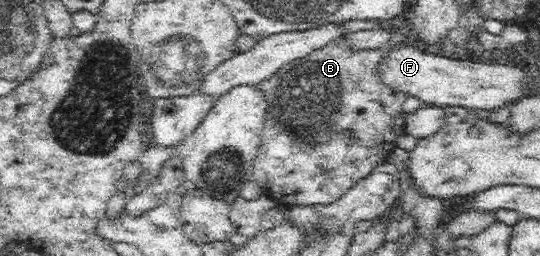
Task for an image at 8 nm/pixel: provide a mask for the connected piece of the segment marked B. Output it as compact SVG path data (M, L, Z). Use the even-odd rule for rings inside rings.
M389 26L388 31L390 38L378 48L357 48L357 45L353 44L352 36L344 31L327 41L322 48L314 49L308 56L282 65L270 78L259 82L269 100L269 112L260 134L261 146L254 161L252 179L262 187L263 194L277 206L290 208L329 205L338 200L358 180L368 176L371 168L397 147L396 140L405 133L407 120L402 104L410 94L394 88L385 80L381 64L396 47L417 41L413 32L408 35L404 30ZM345 131L353 132L355 140L345 137ZM322 168L333 170L331 177L320 176L324 174Z

